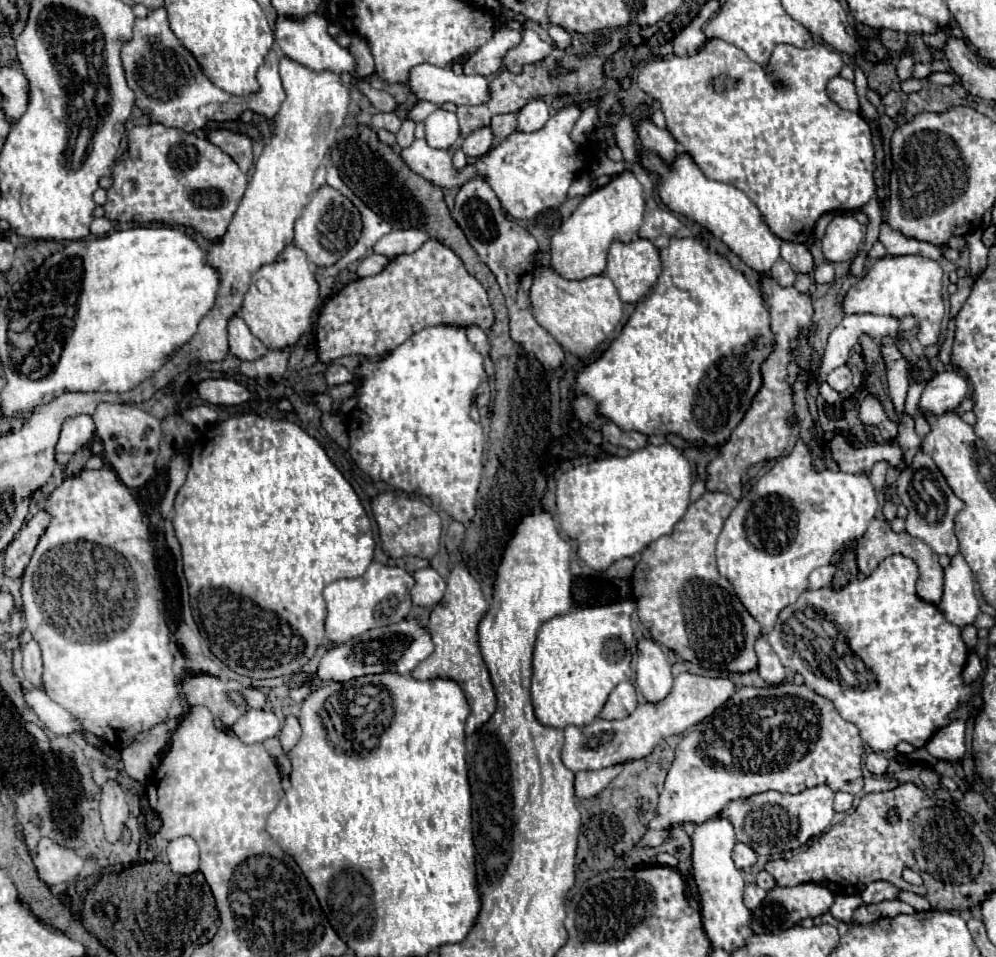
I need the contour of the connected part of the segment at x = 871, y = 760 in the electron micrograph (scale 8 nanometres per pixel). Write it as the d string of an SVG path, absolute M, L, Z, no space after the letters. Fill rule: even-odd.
M868 753L868 757L866 757L866 769L872 775L886 773L886 767L888 767L888 761L886 761L884 753Z

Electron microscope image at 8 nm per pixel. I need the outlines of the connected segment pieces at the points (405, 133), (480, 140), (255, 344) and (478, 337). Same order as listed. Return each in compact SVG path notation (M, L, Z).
M408 117L402 121L400 131L396 133L396 141L398 141L400 147L408 147L414 141L414 127L416 127L416 123L412 119L408 119Z
M480 127L480 129L474 129L466 139L464 139L464 153L474 159L474 157L480 157L484 153L490 151L494 143L494 131L490 127Z
M234 317L228 323L228 341L230 341L230 353L242 361L254 361L268 353L268 349L250 333L250 329L240 317Z
M470 325L470 327L466 327L466 335L468 335L468 339L470 339L470 341L476 345L476 349L486 347L484 343L488 343L488 341L486 341L484 331L482 331L478 325Z

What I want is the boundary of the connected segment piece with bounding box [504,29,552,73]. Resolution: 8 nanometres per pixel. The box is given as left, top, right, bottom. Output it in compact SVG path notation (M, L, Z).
M526 29L524 35L522 35L520 45L506 53L506 57L504 57L504 67L506 67L508 71L512 71L512 73L518 73L518 71L522 71L524 65L536 63L536 61L544 59L550 51L552 51L552 45L550 45L550 43L542 41L542 39L538 37L538 33Z

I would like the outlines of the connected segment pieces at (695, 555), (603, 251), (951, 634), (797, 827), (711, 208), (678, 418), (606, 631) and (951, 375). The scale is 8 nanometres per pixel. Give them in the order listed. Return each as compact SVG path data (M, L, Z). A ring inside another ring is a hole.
M704 493L696 503L686 509L682 521L674 525L674 533L652 541L644 549L642 561L636 565L632 575L638 615L640 621L650 629L652 639L678 653L684 661L696 663L706 669L718 669L724 673L754 671L758 667L754 643L762 635L762 627L758 625L758 621L744 607L740 607L740 599L736 597L732 585L716 569L716 539L722 531L724 521L736 505L738 501L728 493Z
M630 169L618 173L608 185L588 193L568 221L550 239L552 267L566 279L584 279L600 275L606 269L606 255L612 241L630 243L644 219L644 187Z
M900 553L890 555L874 573L858 575L842 589L806 589L794 605L786 607L778 615L774 629L768 633L768 643L780 657L782 665L794 673L800 673L812 691L830 699L838 713L858 727L862 741L868 743L872 751L892 751L900 741L908 741L914 747L924 747L926 741L930 741L930 737L942 729L946 721L950 721L950 713L954 713L958 705L966 705L974 695L974 687L962 679L968 649L962 641L960 629L958 625L950 625L936 605L922 601L916 595L918 577L918 565L910 557ZM840 633L846 633L850 649L874 675L874 681L864 689L844 685L838 675L832 655Z
M816 785L796 795L766 791L746 799L736 799L728 803L718 815L732 823L736 841L750 845L758 855L772 855L796 849L808 839L822 835L834 817L832 799L834 791L828 785Z
M644 151L642 165L648 171L654 171L660 175L658 193L662 203L672 209L678 215L686 215L690 221L696 221L704 229L708 229L714 237L722 239L748 267L752 267L758 273L768 273L774 261L780 257L780 239L768 229L764 223L760 211L756 205L734 185L710 181L704 177L704 173L696 167L690 155L678 155L674 165L668 167L664 161L652 153Z
M670 239L670 245L660 251L660 259L662 259L662 275L658 277L654 289L636 305L634 313L622 327L620 335L602 353L600 361L596 359L582 367L582 371L576 375L572 395L580 397L586 393L588 397L592 397L592 401L596 403L598 415L616 423L622 431L638 431L644 435L674 433L686 441L704 441L708 447L714 447L714 445L724 443L730 437L732 429L742 421L742 417L746 415L746 411L750 407L752 397L758 393L758 389L762 385L760 363L770 355L772 343L774 343L774 335L772 335L770 323L768 323L768 309L764 307L760 291L754 285L750 285L748 279L740 271L736 271L724 257L710 253L710 249L704 247L698 239Z
M632 603L584 607L546 621L534 647L530 696L536 719L546 727L584 727L598 719L610 691L630 677Z
M942 371L928 381L920 397L920 411L940 415L948 409L956 409L968 395L970 383L960 371Z

